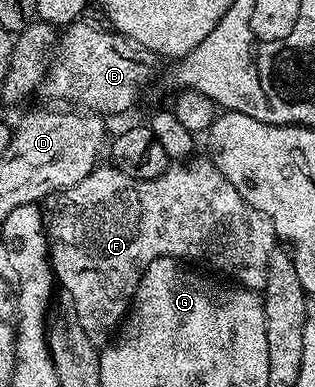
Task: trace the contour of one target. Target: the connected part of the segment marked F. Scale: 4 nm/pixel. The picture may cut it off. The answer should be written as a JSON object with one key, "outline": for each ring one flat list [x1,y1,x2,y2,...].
{"outline":[[197,158,174,162,154,179,127,177,118,167,98,165,83,177,83,181,60,192,48,204,47,238,53,274,56,282,65,286,64,290,75,305,79,325,87,329,87,337,91,337,98,349,114,338,114,328,126,318,141,274,148,263,159,257,182,261,206,259,215,270,230,275,234,284,264,292,267,261,271,261,271,253,279,243,273,232,273,220,259,213,259,209,251,209,251,205,235,193,235,185,219,173,212,159]]}

